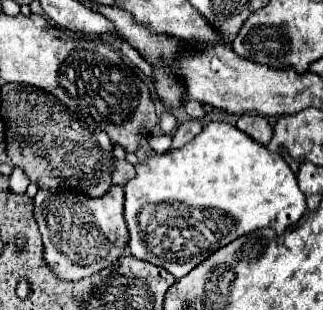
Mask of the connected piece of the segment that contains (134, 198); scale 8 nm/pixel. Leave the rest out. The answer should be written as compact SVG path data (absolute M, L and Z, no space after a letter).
M227 122L205 124L201 134L189 144L163 154L153 154L135 164L135 170L135 178L123 186L123 216L129 230L127 248L135 258L165 268L177 280L189 274L199 264L199 258L175 262L175 258L159 258L159 254L147 246L147 238L143 238L143 226L139 226L139 210L143 210L147 202L183 202L183 206L191 206L191 210L223 210L223 214L231 214L231 218L235 218L235 226L227 230L227 238L223 238L223 242L233 242L235 238L263 226L283 234L307 212L305 196L299 190L295 174L283 156L271 154L265 146L257 144L237 126Z

